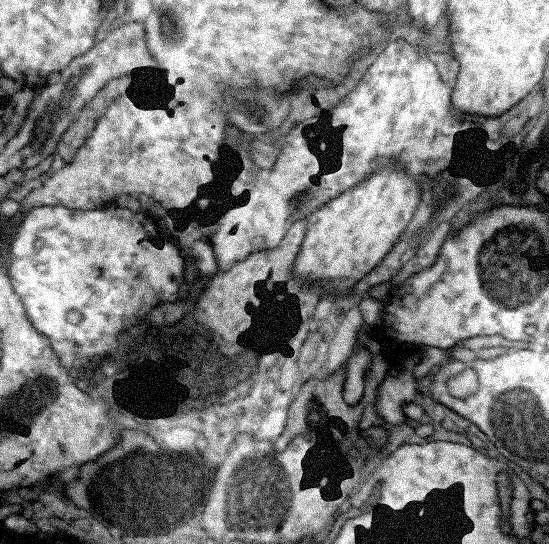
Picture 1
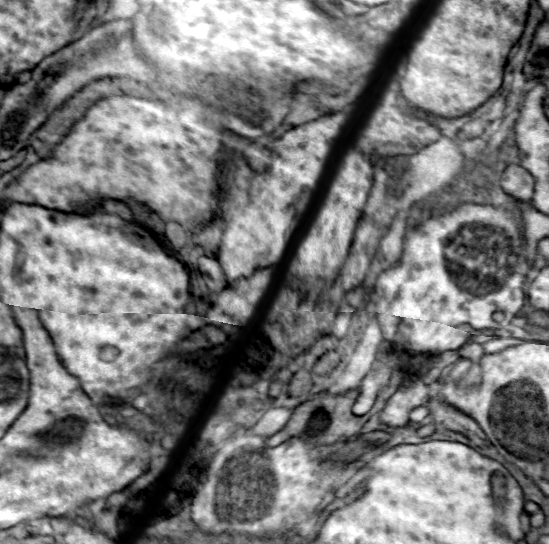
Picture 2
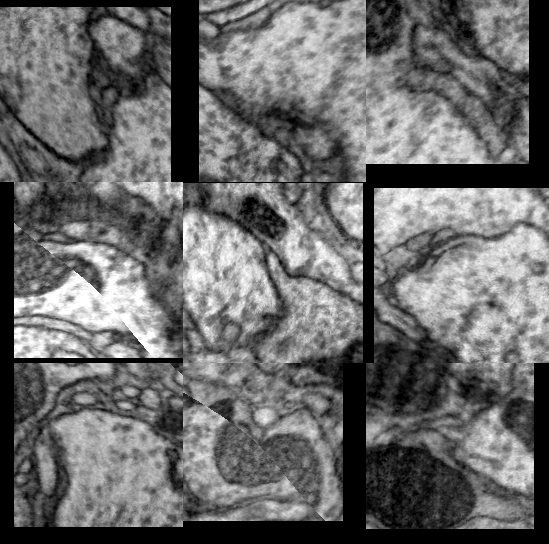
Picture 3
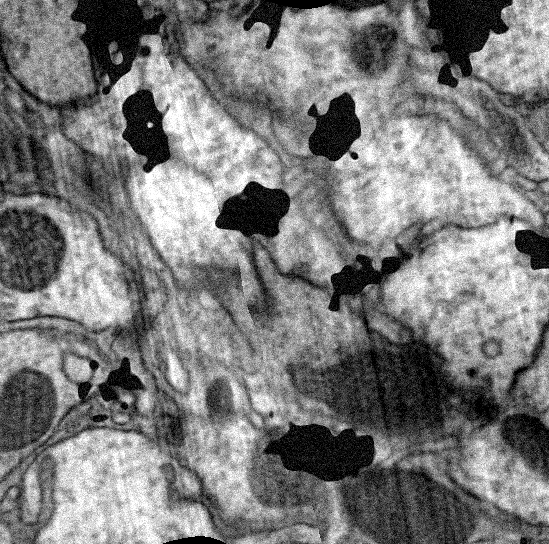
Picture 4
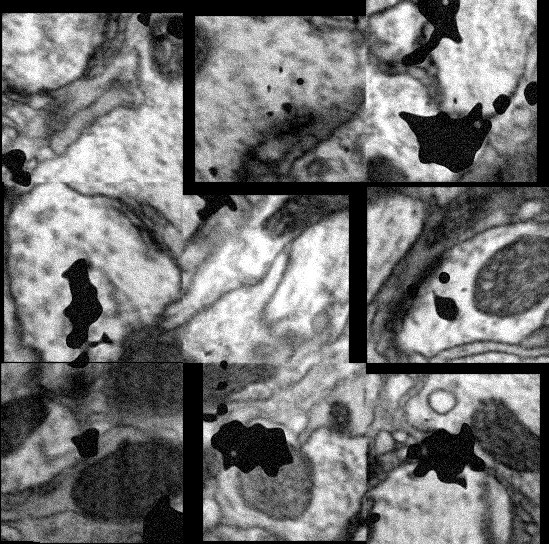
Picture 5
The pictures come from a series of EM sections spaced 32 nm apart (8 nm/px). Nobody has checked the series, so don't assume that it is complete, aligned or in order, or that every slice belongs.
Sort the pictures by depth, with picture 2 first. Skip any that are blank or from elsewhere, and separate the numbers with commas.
2, 1, 4, 3, 5

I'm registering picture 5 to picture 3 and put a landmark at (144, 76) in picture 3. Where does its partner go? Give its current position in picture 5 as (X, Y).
(378, 57)

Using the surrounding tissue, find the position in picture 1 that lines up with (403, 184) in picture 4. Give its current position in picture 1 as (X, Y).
(154, 158)

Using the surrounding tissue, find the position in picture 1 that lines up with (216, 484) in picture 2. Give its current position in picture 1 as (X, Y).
(228, 492)

